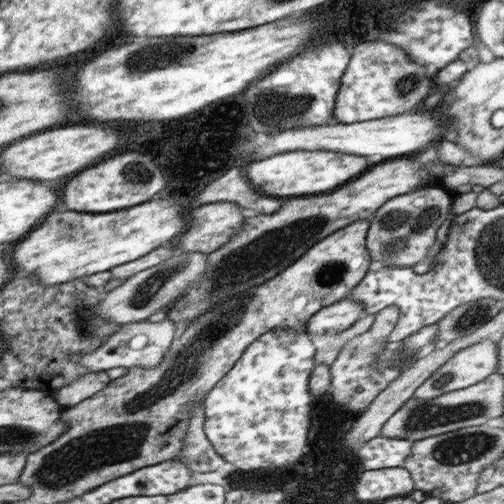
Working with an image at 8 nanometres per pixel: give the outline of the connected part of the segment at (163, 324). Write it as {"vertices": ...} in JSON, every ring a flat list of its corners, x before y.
{"vertices":[[169,319,158,322,146,320,121,325,103,344,99,344,95,351,89,354,69,354,71,361,77,361,79,366,89,369,89,372,106,371,109,368,141,367,151,369,161,363,165,351,169,350,173,338,173,323]]}

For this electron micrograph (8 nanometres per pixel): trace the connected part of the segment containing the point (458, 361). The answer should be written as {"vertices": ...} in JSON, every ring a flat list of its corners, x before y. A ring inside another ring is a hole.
{"vertices":[[481,341,451,354,427,380,415,388,413,398,431,400,487,378,497,368,497,343]]}

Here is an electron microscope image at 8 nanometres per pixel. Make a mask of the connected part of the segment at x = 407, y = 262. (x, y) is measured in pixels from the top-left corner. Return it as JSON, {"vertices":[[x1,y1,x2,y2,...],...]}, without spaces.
{"vertices":[[426,186,389,199,369,218,367,250,373,262,381,262,381,266,413,266,421,262,435,240,435,230,447,219,449,206,451,198,442,186]]}

